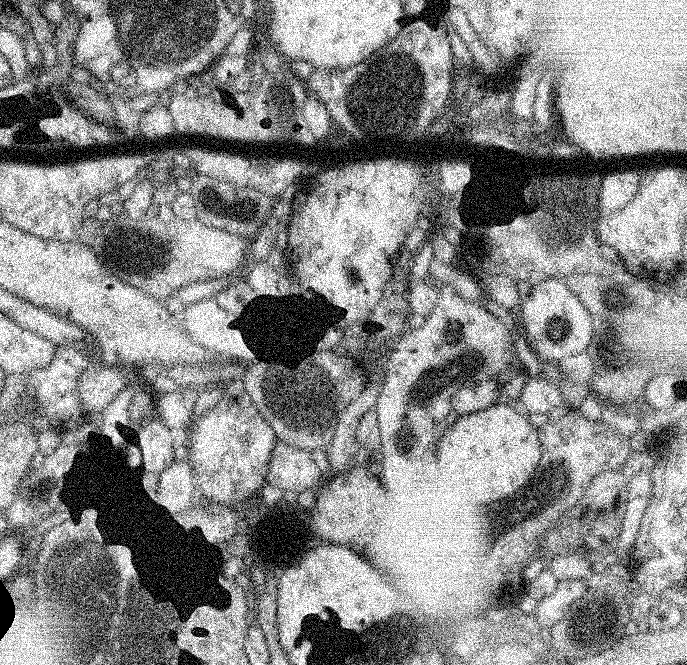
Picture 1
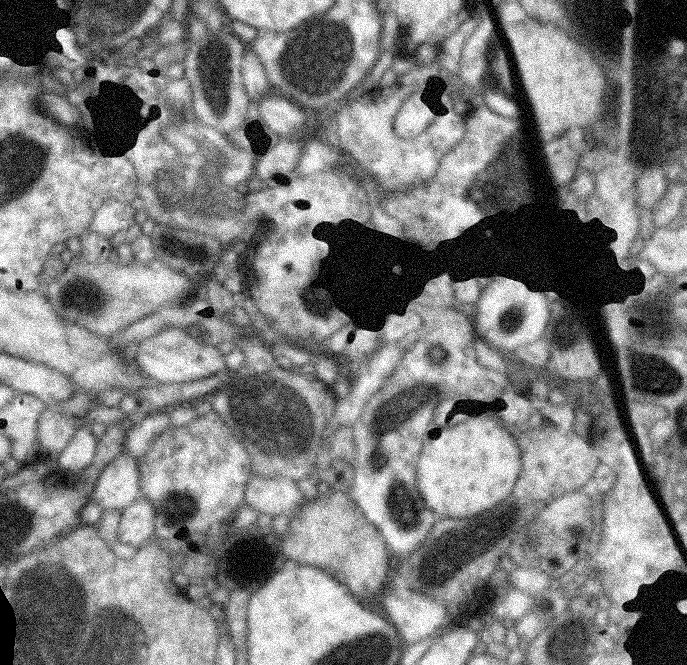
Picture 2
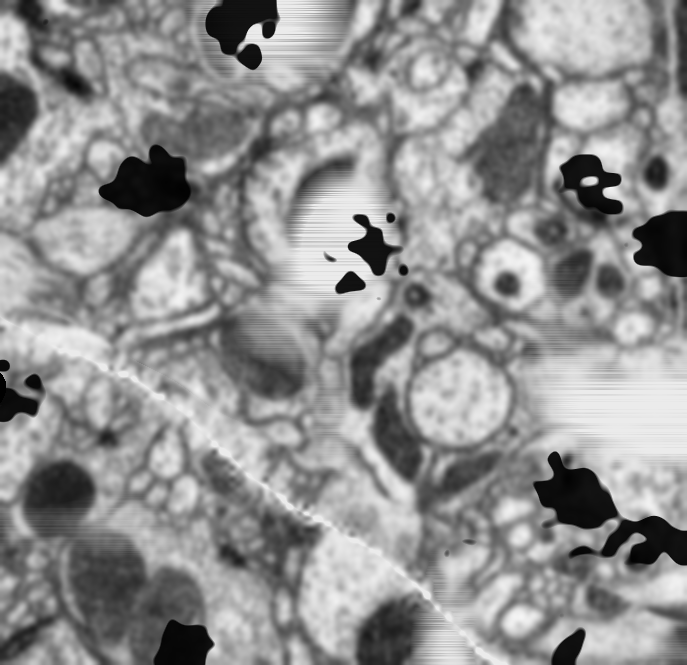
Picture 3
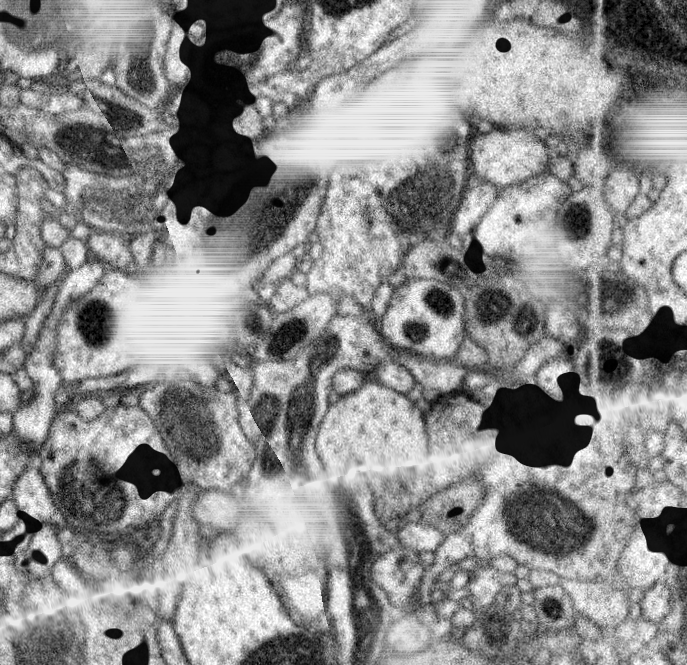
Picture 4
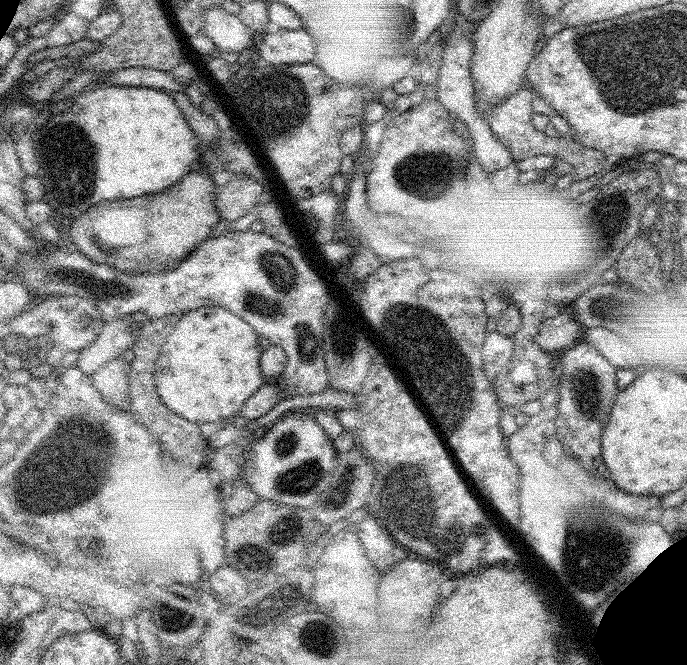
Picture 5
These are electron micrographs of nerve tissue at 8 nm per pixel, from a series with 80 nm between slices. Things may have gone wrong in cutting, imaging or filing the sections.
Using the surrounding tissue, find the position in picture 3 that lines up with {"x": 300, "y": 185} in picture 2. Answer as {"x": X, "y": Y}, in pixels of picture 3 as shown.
{"x": 317, "y": 144}

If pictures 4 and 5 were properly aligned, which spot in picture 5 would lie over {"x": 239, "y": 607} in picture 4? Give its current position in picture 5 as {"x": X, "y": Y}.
{"x": 139, "y": 156}

